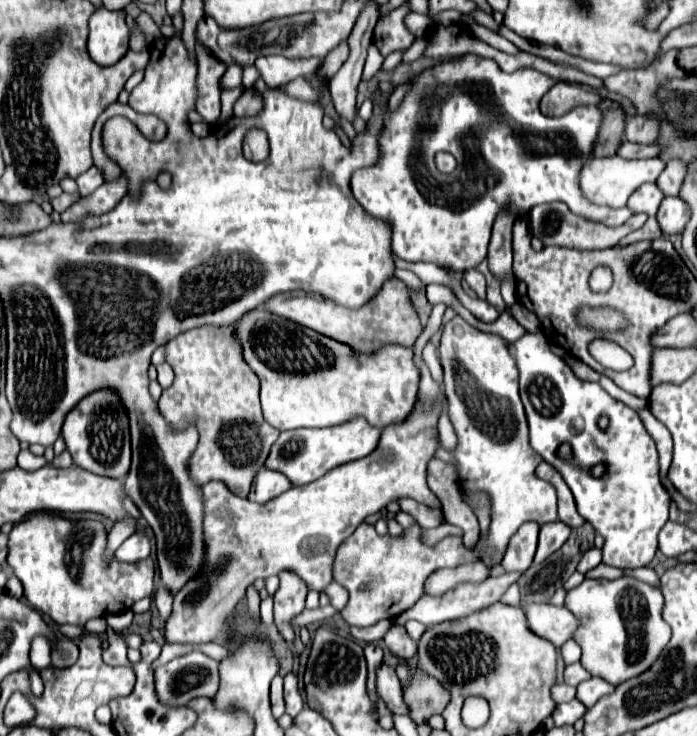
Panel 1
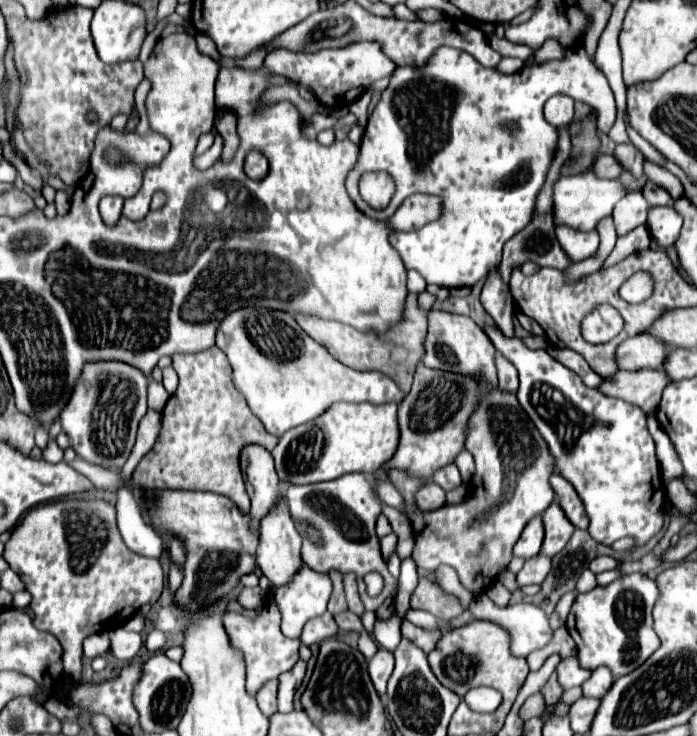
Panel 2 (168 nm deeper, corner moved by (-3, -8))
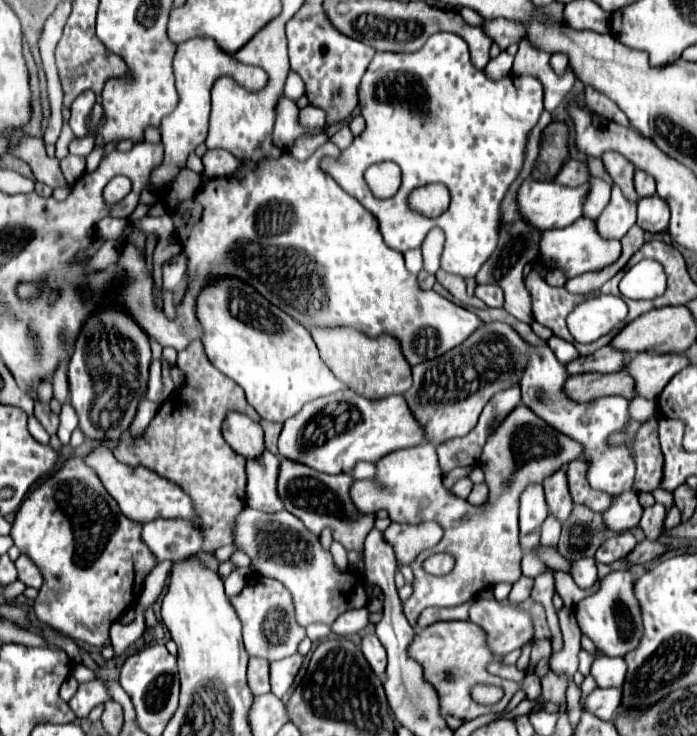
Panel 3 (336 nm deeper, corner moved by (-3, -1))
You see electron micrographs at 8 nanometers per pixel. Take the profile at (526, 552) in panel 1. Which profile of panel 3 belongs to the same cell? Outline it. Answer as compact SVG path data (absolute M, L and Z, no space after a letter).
M528 485L520 497L520 533L536 531L548 515L542 485Z

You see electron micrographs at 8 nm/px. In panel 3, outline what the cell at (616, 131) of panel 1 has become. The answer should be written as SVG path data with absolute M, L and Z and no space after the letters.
M550 123L540 137L538 165L532 171L536 181L552 181L568 159L568 127L564 123Z

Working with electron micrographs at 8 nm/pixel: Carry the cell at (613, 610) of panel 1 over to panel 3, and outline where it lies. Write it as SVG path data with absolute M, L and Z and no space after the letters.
M614 571L614 575L608 575L606 581L602 581L602 589L596 593L596 615L576 615L582 633L586 633L606 655L624 657L640 643L642 615L632 589L634 577L630 575L630 571Z

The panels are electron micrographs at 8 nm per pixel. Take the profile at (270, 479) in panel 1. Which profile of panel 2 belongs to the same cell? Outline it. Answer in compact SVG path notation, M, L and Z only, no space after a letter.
M250 446L244 448L244 458L246 458L244 478L252 502L250 528L255 530L266 512L284 498L284 492L282 492L282 480L276 474L274 460L268 450L260 446Z

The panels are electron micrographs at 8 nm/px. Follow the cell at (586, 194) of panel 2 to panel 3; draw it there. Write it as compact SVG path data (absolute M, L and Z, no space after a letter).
M526 179L516 193L516 203L520 207L520 217L524 217L528 225L536 225L536 229L546 231L546 229L558 229L574 223L582 215L582 203L586 199L586 193L588 193L588 185L580 185L572 189L556 183L540 183L540 181Z

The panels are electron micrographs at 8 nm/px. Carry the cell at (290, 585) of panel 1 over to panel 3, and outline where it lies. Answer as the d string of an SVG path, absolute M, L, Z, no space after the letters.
M264 449L264 457L260 457L260 461L246 459L246 475L248 475L246 505L266 513L284 509L276 493L278 467L280 467L280 457L272 455L268 449Z

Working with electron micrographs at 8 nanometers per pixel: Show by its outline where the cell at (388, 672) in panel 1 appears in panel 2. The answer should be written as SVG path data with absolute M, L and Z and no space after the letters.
M380 648L376 652L376 656L370 660L368 672L370 672L370 678L372 678L374 688L380 698L384 698L388 676L392 676L392 668L394 668L394 656L392 656L392 652L388 652L384 648Z

